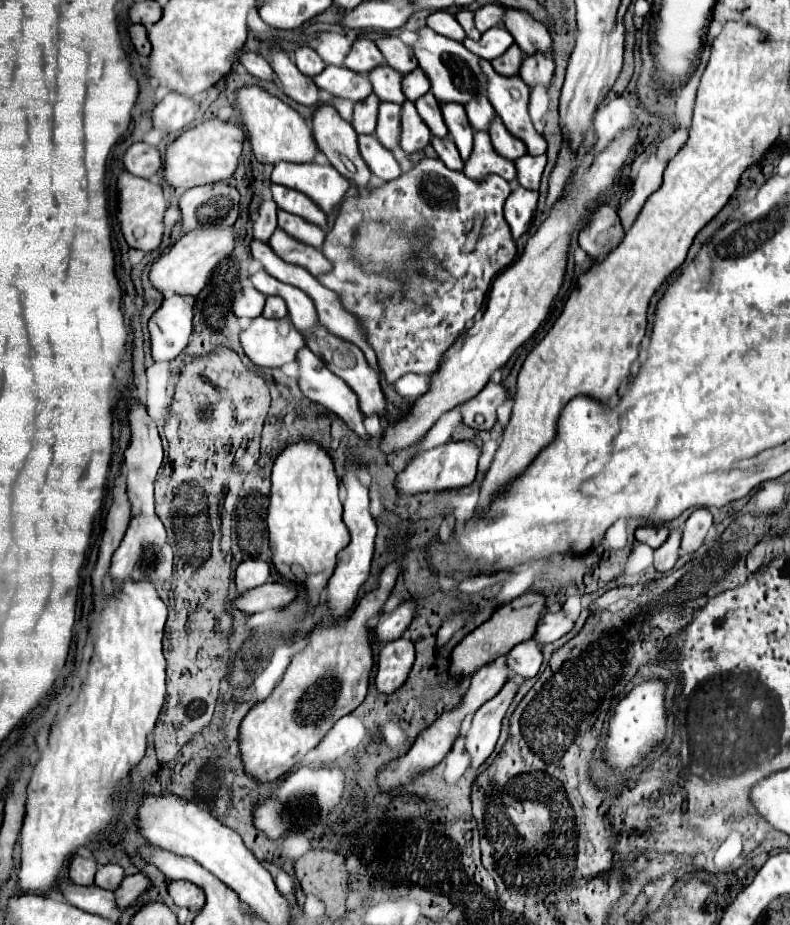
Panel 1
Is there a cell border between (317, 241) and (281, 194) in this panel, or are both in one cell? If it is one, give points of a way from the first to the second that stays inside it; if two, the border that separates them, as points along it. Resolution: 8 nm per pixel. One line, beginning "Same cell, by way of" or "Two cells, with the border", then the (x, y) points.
Two cells, with the border (278, 209), (288, 211), (293, 215), (299, 215), (299, 217), (306, 219), (308, 222), (314, 223), (315, 225), (318, 225), (319, 227), (326, 229)

